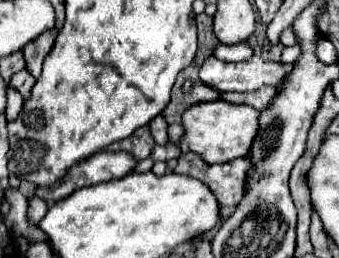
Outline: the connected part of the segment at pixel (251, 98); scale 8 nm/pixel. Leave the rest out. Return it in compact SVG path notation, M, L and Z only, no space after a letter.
M262 86L254 92L222 92L222 100L232 102L232 104L248 104L256 110L264 110L272 98L276 96L276 88L274 86Z

